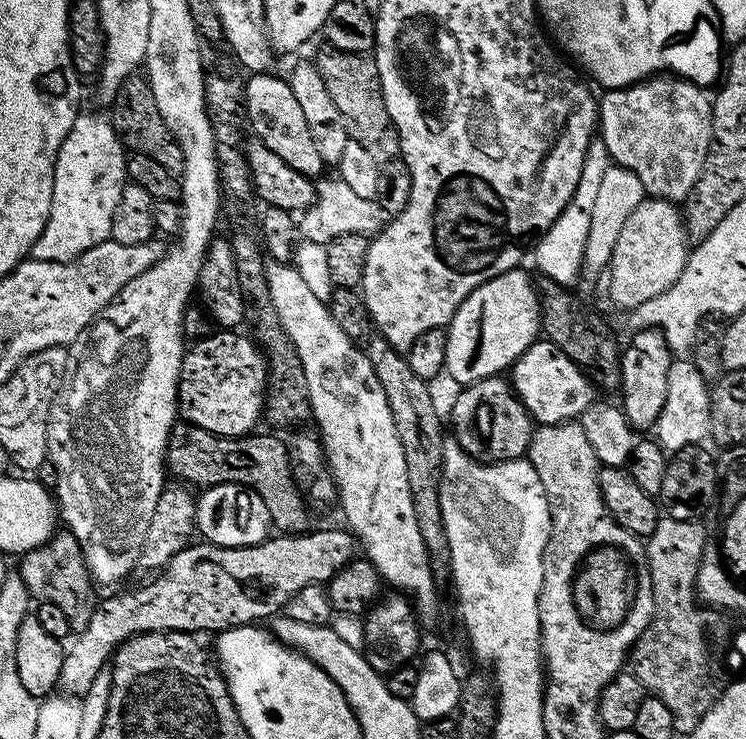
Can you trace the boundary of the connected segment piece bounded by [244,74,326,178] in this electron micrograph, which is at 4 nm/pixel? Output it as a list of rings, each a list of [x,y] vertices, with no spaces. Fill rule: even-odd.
[[[252,74],[247,77],[244,84],[244,95],[246,97],[246,120],[250,125],[250,132],[253,137],[261,140],[286,166],[298,170],[298,174],[309,178],[316,178],[321,175],[320,171],[326,168],[322,154],[318,154],[318,146],[314,146],[314,134],[310,134],[310,122],[306,122],[306,114],[302,114],[302,106],[298,106],[298,98],[294,98],[294,90],[290,90],[287,79],[283,75],[272,76],[273,74]]]

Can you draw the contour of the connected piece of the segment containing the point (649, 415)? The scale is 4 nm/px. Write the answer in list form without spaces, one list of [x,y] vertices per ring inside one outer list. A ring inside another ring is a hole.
[[[641,328],[634,332],[628,346],[621,351],[620,405],[633,429],[651,429],[666,404],[667,379],[674,353],[660,328]]]

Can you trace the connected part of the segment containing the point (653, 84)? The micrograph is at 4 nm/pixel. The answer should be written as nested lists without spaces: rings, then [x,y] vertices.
[[[657,74],[649,79],[641,80],[639,84],[632,84],[628,88],[610,88],[601,95],[598,100],[598,136],[604,141],[606,150],[612,164],[621,164],[626,170],[634,170],[634,174],[638,174],[645,193],[649,197],[657,200],[670,200],[673,202],[683,202],[688,199],[690,190],[694,186],[694,182],[698,182],[698,178],[702,174],[702,166],[706,162],[706,154],[710,150],[710,142],[712,141],[712,100],[710,99],[703,87],[698,84],[692,84],[688,80],[681,80],[679,76],[671,74]]]

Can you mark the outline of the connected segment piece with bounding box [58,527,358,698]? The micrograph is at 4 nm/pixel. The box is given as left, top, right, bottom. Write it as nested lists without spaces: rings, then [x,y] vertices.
[[[320,528],[317,532],[303,534],[272,534],[261,544],[251,544],[245,548],[223,548],[217,544],[189,543],[174,554],[158,574],[153,575],[149,584],[136,588],[133,592],[120,592],[109,600],[104,600],[92,612],[88,625],[67,645],[62,662],[59,691],[65,696],[81,698],[90,690],[98,672],[113,659],[121,644],[141,632],[191,632],[200,631],[219,634],[226,628],[239,628],[241,624],[256,624],[283,613],[290,598],[311,584],[327,585],[357,555],[358,544],[351,531],[340,528]]]

